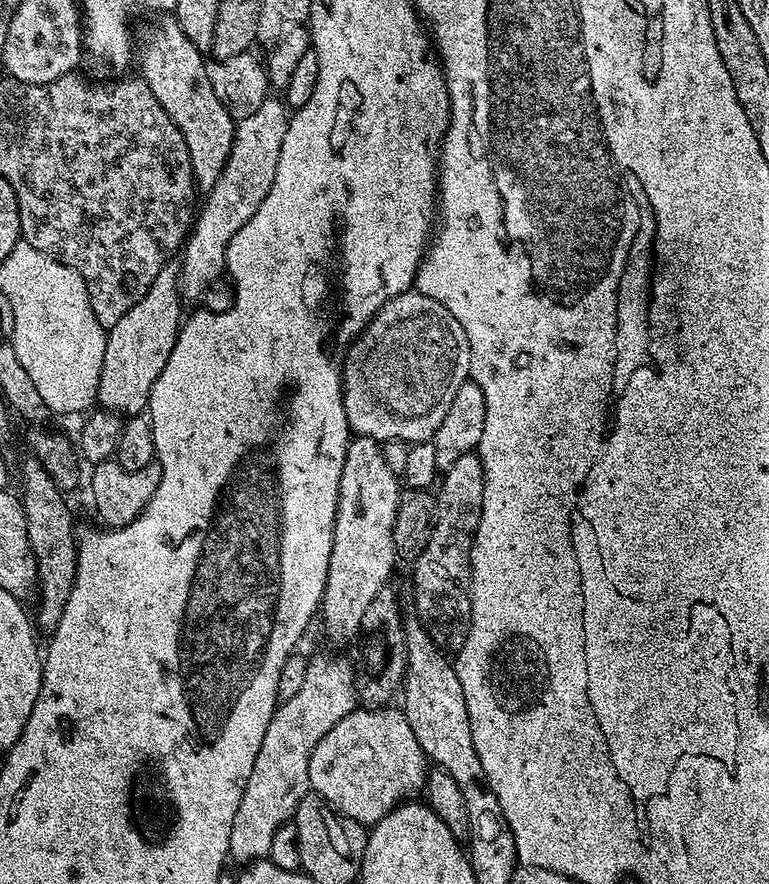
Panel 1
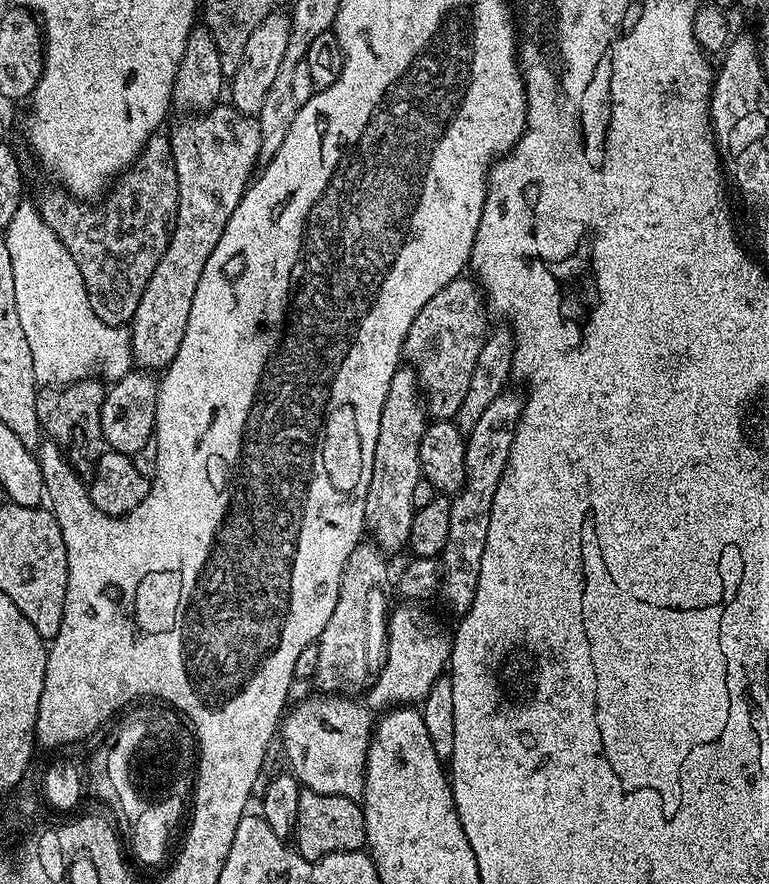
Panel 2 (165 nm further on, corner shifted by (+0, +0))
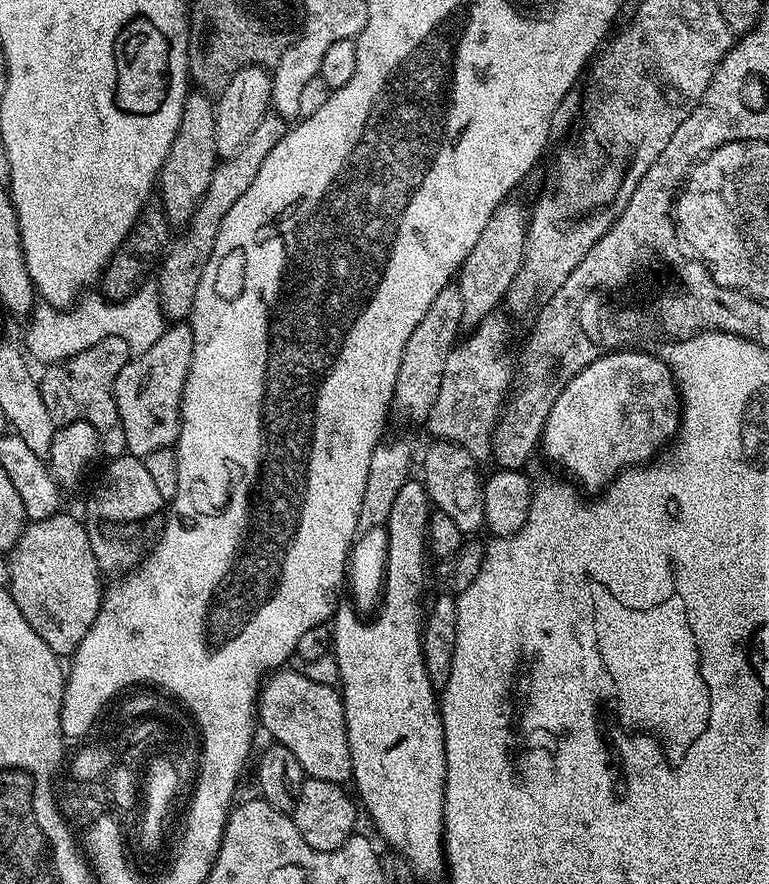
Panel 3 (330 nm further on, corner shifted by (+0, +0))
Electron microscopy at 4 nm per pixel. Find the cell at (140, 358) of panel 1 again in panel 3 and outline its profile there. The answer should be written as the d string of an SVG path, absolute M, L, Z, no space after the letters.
M275 114L264 116L262 122L258 122L258 130L250 134L246 146L242 146L238 154L221 159L216 169L212 171L210 186L206 186L206 194L198 210L194 210L190 222L177 235L181 236L176 241L175 239L171 241L172 249L170 244L158 264L160 277L155 277L154 283L160 290L160 309L164 311L169 321L184 322L191 317L194 294L198 294L198 282L202 282L202 270L210 258L210 250L214 250L214 238L218 234L218 226L222 218L226 218L226 210L230 210L230 206L234 206L234 202L242 198L242 194L246 194L246 189L249 188L250 182L254 182L258 170L262 170L262 162L266 162L266 154L270 154L270 150L278 146L285 131L286 122L282 117Z

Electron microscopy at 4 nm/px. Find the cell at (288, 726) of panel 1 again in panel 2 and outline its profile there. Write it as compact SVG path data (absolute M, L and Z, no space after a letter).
M361 542L346 558L344 569L338 582L338 602L334 602L334 610L330 614L330 622L326 622L326 630L322 630L318 641L318 666L314 684L324 694L360 694L369 687L368 678L368 603L372 600L372 591L388 576L388 564L385 553L375 543Z

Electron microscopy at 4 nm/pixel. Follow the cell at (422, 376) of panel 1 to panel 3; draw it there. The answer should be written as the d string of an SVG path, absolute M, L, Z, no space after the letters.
M505 202L496 208L496 212L486 222L486 230L478 234L478 242L474 242L474 250L466 258L466 262L458 273L458 287L464 303L464 324L475 326L490 313L497 311L496 304L505 299L510 290L510 282L514 282L514 274L522 266L524 244L528 240L526 216L513 202Z

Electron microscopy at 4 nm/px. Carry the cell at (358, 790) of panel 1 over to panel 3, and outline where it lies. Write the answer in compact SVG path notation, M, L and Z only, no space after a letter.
M280 670L263 681L258 697L258 720L275 743L286 746L313 780L347 781L348 723L342 715L342 697L331 684L308 681L299 670Z

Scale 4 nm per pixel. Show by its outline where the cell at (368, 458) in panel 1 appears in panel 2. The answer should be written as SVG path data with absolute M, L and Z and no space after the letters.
M397 367L390 382L390 394L382 406L382 420L378 422L378 446L374 446L374 470L370 478L370 490L366 494L364 527L370 533L377 548L391 554L407 545L410 526L414 522L414 486L422 479L418 450L422 434L430 420L422 399L420 382L415 367Z

